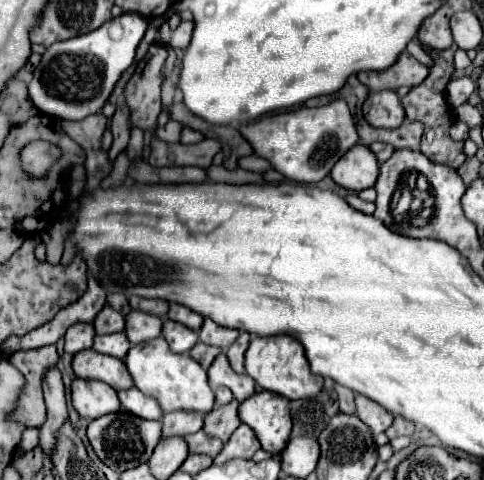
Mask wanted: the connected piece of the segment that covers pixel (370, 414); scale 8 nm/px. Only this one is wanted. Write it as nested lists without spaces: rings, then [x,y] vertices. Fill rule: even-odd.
[[[356,395],[356,415],[370,427],[372,435],[384,433],[394,419],[384,407],[380,407],[378,403],[374,403],[362,395]]]

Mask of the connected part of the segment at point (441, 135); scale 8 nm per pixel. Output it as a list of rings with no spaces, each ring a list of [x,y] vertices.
[[[452,45],[450,49],[446,51],[430,51],[430,57],[432,57],[432,67],[430,67],[430,75],[418,85],[418,87],[412,87],[410,93],[406,97],[402,97],[402,105],[404,105],[404,111],[406,111],[406,117],[410,121],[418,119],[424,123],[424,135],[422,135],[422,145],[420,145],[420,151],[432,159],[434,163],[444,163],[444,165],[450,165],[452,169],[458,169],[466,155],[464,155],[464,143],[458,143],[454,139],[450,139],[450,127],[452,127],[452,121],[454,121],[454,115],[452,111],[448,113],[448,101],[444,97],[444,91],[446,91],[446,85],[454,73],[454,51],[458,47]]]

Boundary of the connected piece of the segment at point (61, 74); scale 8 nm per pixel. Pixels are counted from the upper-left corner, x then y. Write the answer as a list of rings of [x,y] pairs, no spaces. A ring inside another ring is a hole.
[[[124,13],[106,21],[96,31],[50,45],[34,69],[34,77],[28,85],[28,93],[36,109],[50,117],[68,121],[82,121],[84,117],[98,113],[120,75],[134,63],[136,47],[140,45],[146,27],[146,17]]]

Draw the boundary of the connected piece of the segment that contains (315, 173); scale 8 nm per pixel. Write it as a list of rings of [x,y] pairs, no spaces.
[[[336,99],[324,107],[314,107],[314,109],[300,107],[298,111],[264,117],[254,123],[242,125],[240,133],[250,141],[256,155],[268,159],[278,173],[298,183],[318,183],[322,177],[330,173],[336,161],[352,145],[358,143],[354,119],[348,111],[346,101],[342,99]]]

